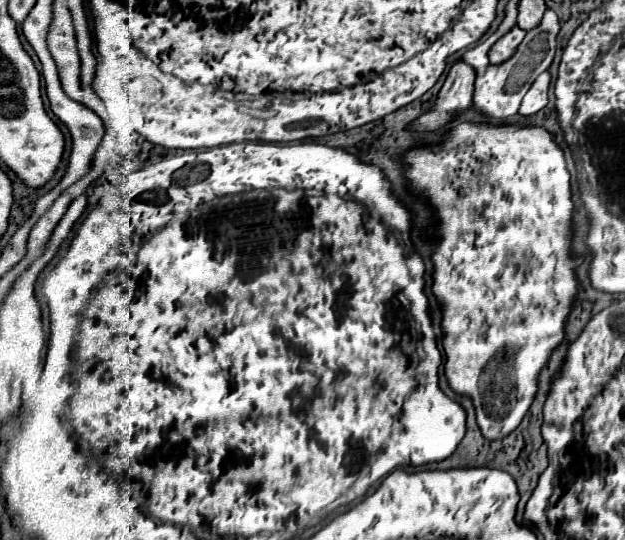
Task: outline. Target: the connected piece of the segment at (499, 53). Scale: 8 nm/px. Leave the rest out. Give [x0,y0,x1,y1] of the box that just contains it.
[489,27,525,65]

